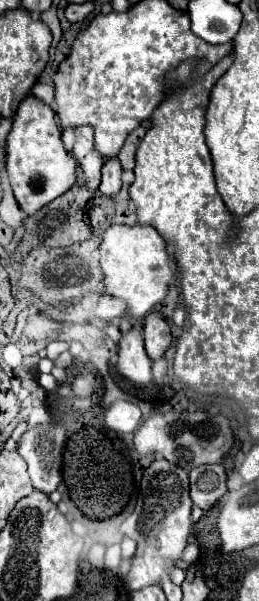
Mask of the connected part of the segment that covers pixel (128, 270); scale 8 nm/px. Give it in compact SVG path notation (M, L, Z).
M112 224L102 236L100 264L104 272L104 294L122 298L132 318L144 318L168 294L168 282L172 280L170 256L156 228Z

